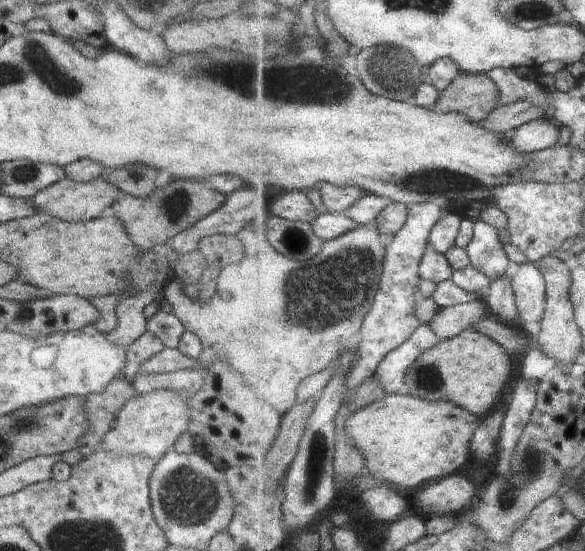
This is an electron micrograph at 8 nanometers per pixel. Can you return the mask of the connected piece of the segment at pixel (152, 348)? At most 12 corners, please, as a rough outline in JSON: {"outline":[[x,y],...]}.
{"outline":[[145,331],[126,348],[122,375],[130,383],[140,364],[166,346]]}

